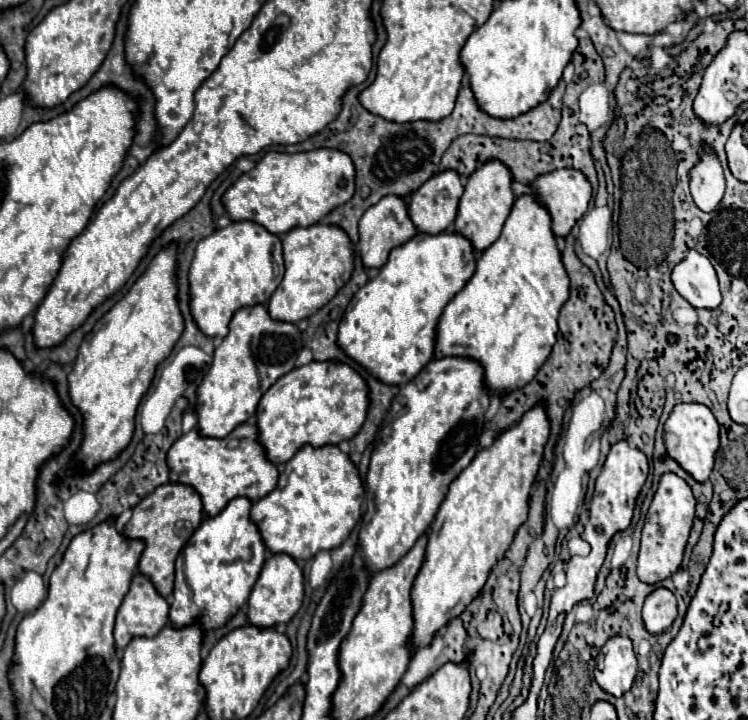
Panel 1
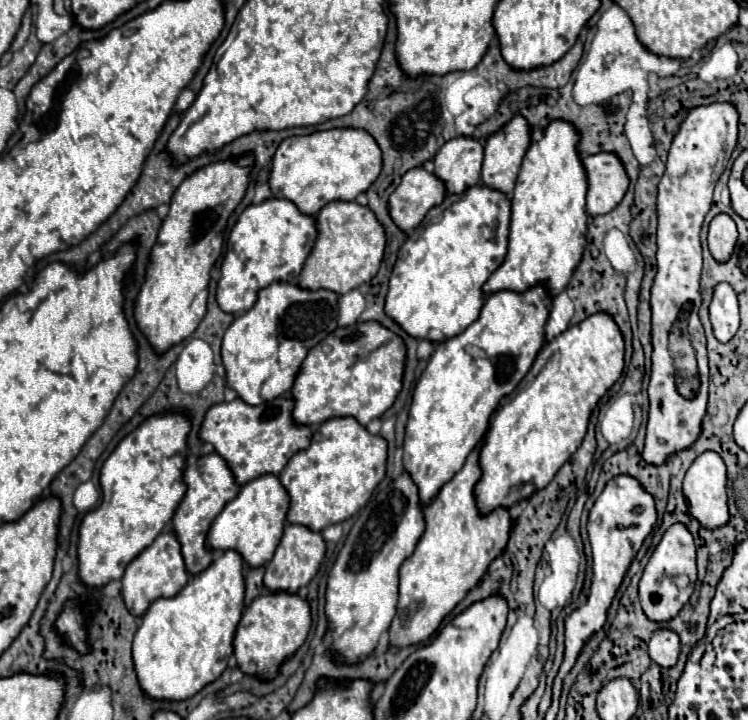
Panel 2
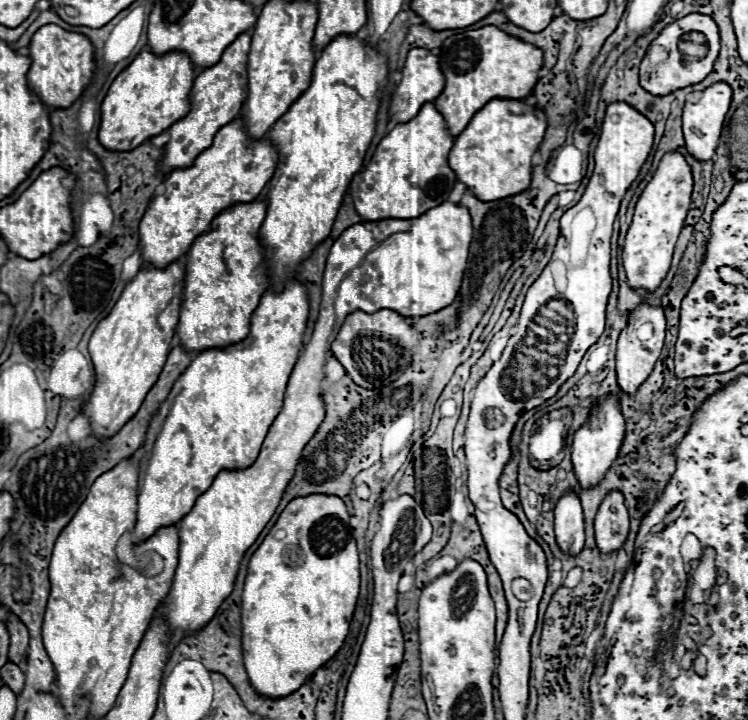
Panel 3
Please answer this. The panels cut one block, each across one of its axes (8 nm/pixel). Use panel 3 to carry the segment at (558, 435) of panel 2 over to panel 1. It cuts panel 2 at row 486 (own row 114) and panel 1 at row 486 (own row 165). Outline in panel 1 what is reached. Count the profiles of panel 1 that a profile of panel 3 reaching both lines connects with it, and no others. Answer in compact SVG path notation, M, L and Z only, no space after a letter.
M538 402L488 448L480 448L468 468L452 480L430 526L426 560L412 586L414 650L430 644L436 630L462 614L484 586L490 568L512 544L516 530L526 522L530 488L538 474L548 434L550 420L546 404Z

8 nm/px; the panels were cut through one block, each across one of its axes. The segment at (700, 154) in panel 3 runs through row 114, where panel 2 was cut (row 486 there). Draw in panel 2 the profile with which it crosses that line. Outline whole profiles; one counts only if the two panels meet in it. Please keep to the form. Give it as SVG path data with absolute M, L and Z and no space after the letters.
M706 450L692 462L692 466L688 468L686 478L684 478L684 496L688 500L690 514L702 526L716 528L716 526L726 524L726 520L730 518L728 504L726 504L726 464L718 452Z

